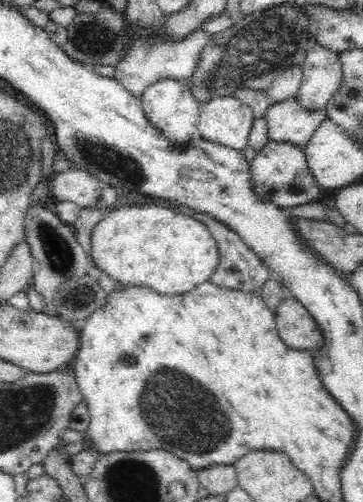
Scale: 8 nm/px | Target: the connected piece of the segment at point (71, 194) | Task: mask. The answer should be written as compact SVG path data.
M74 167L71 170L52 175L49 191L59 201L72 201L83 208L95 205L103 186L99 178L83 169Z

